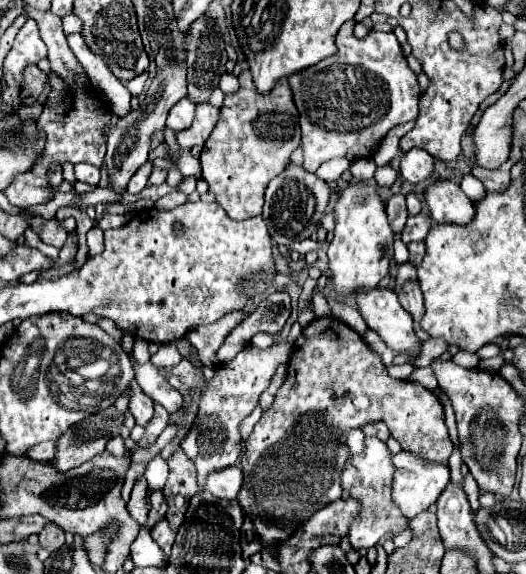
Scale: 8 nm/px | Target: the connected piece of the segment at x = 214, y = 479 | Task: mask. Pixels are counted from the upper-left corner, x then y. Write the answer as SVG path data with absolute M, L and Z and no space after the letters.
M229 466L225 470L209 474L203 490L209 490L217 498L235 500L237 494L239 494L239 490L241 490L241 484L243 484L243 472L241 472L241 468Z

